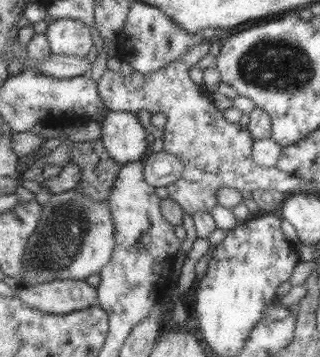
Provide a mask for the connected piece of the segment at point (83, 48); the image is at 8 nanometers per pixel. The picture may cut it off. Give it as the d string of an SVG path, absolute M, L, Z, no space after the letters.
M73 18L52 20L47 27L46 33L51 44L52 52L57 55L81 56L84 58L94 48L94 38L92 36L95 34L95 30L82 20Z

